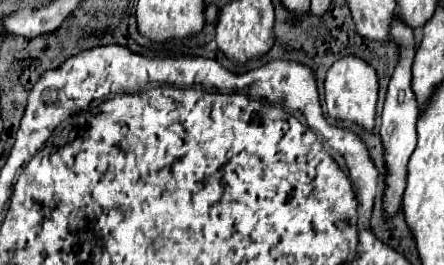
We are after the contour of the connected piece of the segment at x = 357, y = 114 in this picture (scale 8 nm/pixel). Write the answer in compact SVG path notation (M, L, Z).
M357 55L341 57L327 71L327 79L325 79L325 105L327 105L327 113L331 117L337 117L337 119L359 123L361 127L371 131L373 125L375 125L377 91L379 91L377 71L365 59L361 59Z

